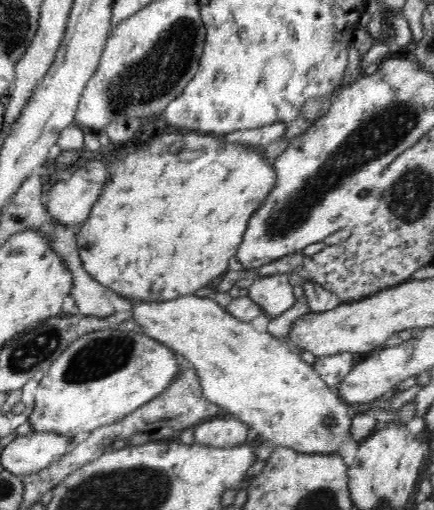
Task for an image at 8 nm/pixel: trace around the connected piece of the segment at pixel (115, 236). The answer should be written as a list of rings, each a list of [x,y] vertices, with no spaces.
[[[177,131],[176,133],[156,135],[145,148],[137,149],[128,154],[123,160],[112,164],[109,170],[109,182],[103,186],[103,192],[99,194],[97,202],[93,204],[89,218],[83,222],[81,228],[75,230],[75,244],[79,249],[80,260],[83,269],[92,276],[92,279],[101,284],[114,295],[136,302],[167,302],[176,300],[181,296],[195,293],[197,290],[207,287],[209,282],[221,274],[229,272],[229,260],[236,256],[239,244],[243,242],[243,232],[247,230],[247,222],[255,210],[263,206],[267,200],[267,194],[275,188],[277,171],[271,160],[263,155],[265,147],[245,147],[237,143],[225,143],[221,136],[201,134],[197,131]]]

